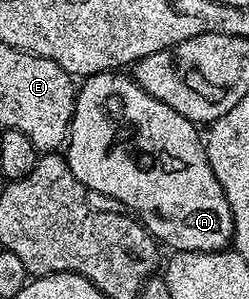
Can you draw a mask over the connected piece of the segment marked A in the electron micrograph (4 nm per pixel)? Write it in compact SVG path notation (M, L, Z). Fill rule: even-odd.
M104 71L98 75L88 76L85 83L76 88L73 101L73 118L69 121L69 138L67 140L67 158L71 173L75 173L77 180L90 192L98 191L101 195L106 195L109 199L114 199L126 212L132 213L139 220L142 227L157 240L158 244L169 246L173 251L224 251L233 241L233 214L231 205L207 161L203 135L198 124L193 123L183 113L175 113L171 105L163 105L151 93L143 90L139 84L134 83L128 74L118 73L117 71Z

